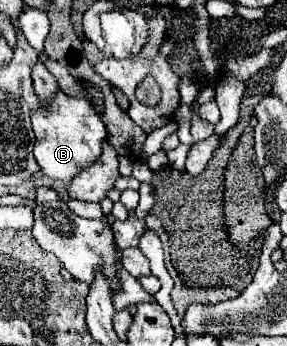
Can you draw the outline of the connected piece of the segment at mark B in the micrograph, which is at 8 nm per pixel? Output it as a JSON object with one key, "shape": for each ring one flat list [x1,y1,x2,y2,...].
{"shape":[[60,88,56,90,52,104,42,106,38,112,32,114,32,130,36,134,34,156,42,172,62,182,70,182,80,170,92,166,100,158,102,142,108,136,106,126,94,106,84,98,68,96]]}

